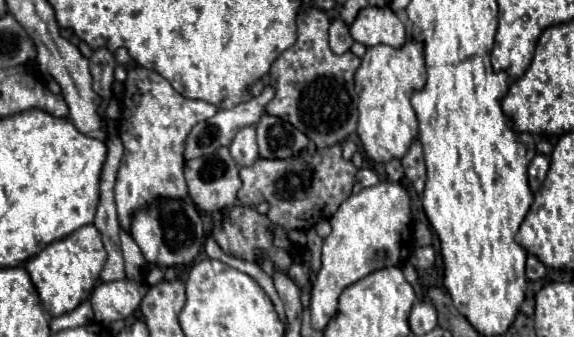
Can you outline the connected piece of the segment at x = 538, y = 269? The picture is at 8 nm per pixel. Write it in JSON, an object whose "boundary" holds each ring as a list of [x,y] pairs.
{"boundary":[[[527,256],[527,278],[529,280],[539,280],[545,274],[547,274],[547,268],[535,256]]]}

